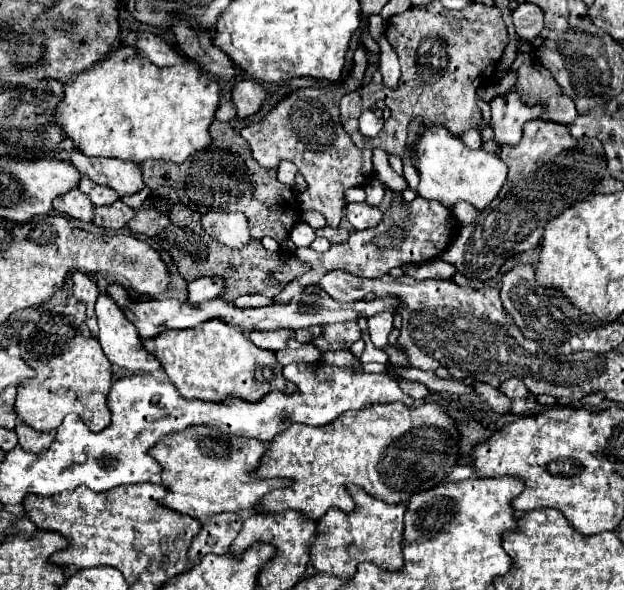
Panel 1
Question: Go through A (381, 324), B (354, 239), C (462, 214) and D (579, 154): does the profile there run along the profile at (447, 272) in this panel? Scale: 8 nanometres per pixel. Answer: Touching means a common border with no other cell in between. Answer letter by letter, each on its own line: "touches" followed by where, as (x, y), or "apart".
A: apart
B: touches (420, 263)
C: apart
D: touches (448, 262)

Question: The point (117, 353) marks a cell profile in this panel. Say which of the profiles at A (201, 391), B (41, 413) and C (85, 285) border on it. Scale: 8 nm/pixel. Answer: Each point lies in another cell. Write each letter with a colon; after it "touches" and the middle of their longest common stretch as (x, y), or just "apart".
A: touches (151, 353)
B: touches (105, 355)
C: touches (95, 317)

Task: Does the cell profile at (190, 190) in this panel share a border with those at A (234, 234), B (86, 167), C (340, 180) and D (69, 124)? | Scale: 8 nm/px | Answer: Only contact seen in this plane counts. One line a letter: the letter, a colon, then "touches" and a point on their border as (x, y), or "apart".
A: touches (234, 211)
B: touches (142, 175)
C: touches (251, 153)
D: touches (189, 156)

